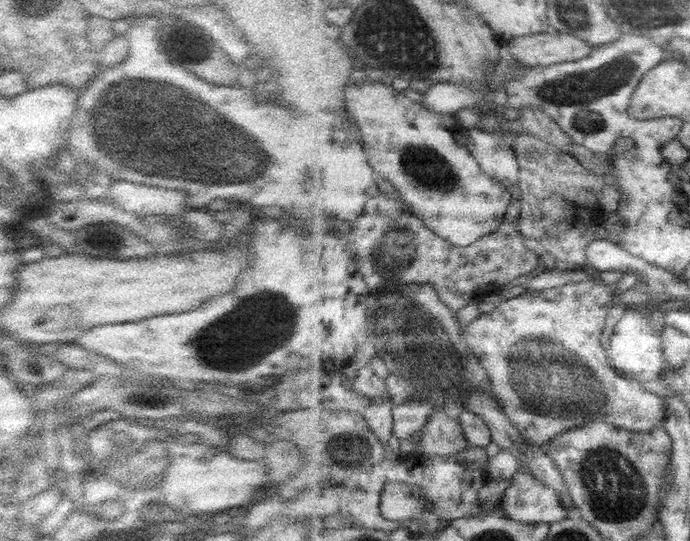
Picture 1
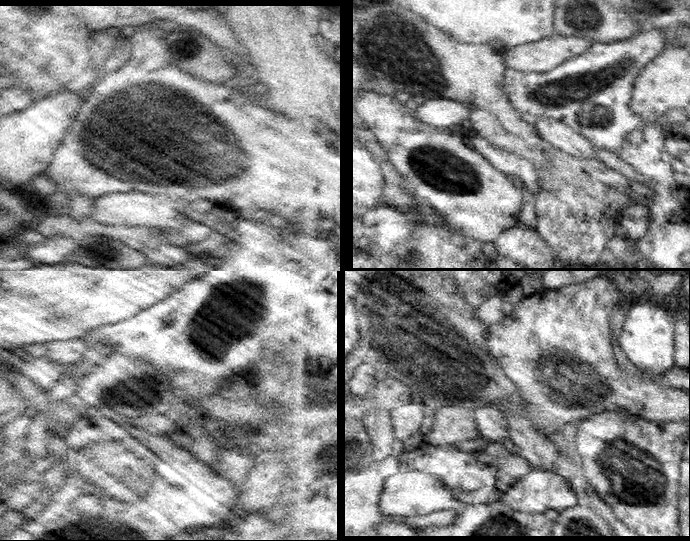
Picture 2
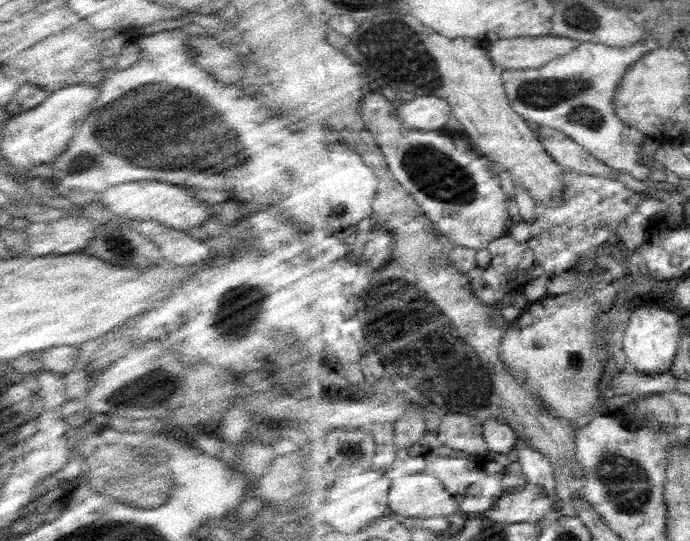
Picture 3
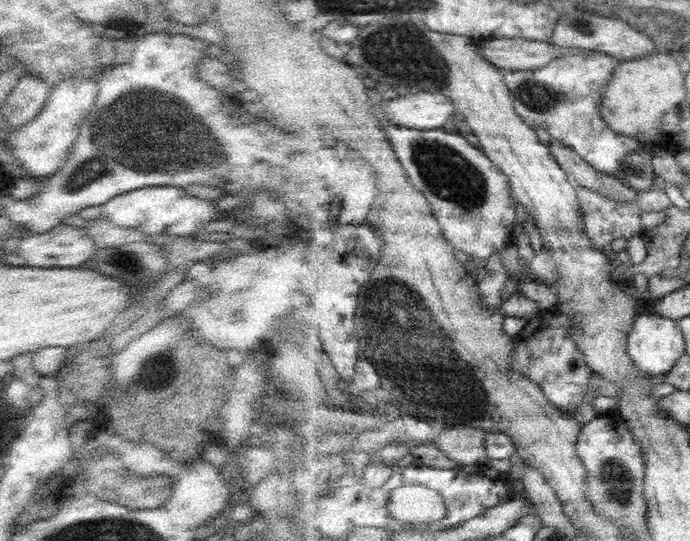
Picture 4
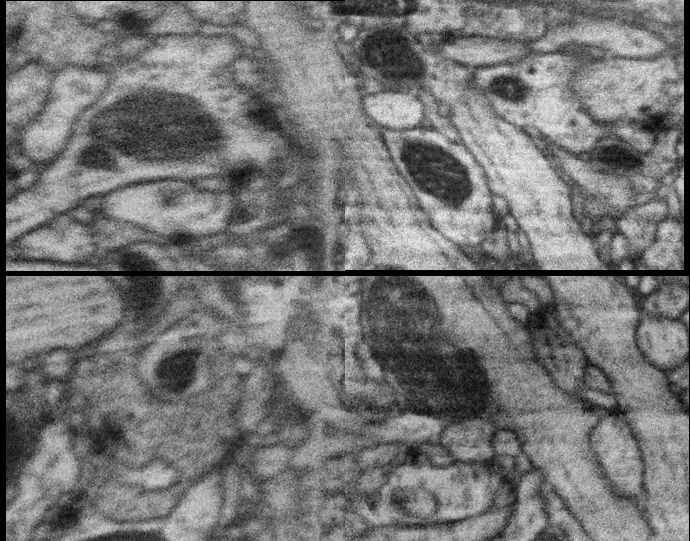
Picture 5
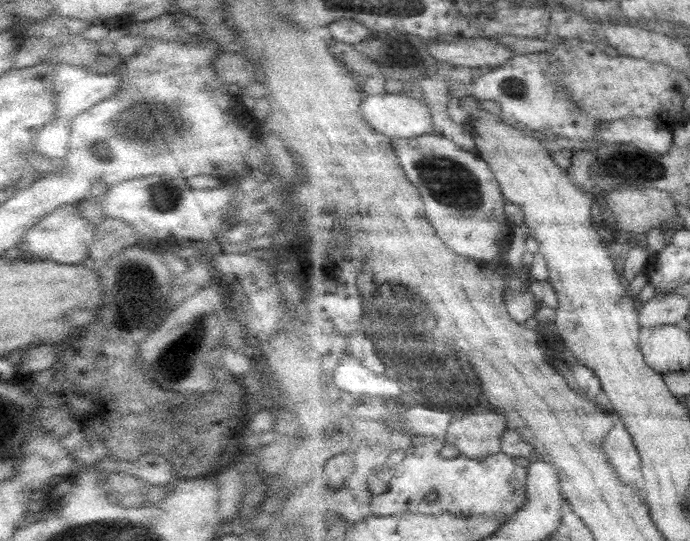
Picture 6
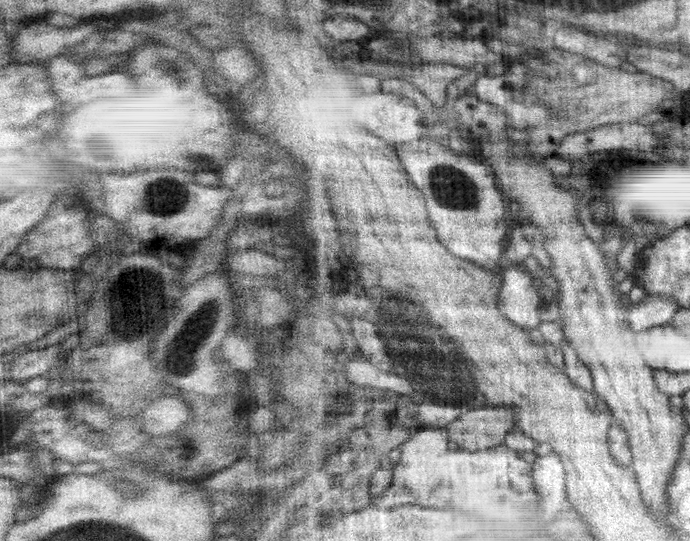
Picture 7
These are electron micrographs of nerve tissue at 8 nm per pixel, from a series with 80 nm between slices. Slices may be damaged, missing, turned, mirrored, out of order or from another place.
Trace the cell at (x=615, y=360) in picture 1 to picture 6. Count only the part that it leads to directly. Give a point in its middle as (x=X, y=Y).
(x=668, y=349)

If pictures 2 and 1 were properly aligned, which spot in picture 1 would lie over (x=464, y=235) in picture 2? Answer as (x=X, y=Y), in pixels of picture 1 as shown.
(x=444, y=240)

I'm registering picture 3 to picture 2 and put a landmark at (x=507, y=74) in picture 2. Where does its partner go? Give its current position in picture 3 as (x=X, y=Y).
(x=499, y=69)

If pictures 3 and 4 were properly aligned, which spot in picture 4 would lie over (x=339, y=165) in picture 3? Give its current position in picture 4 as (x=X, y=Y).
(x=339, y=160)

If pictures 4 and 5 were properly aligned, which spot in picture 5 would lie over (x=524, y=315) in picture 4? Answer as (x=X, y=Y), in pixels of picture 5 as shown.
(x=524, y=303)

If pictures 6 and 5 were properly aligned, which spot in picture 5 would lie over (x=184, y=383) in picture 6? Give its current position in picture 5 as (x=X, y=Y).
(x=193, y=386)

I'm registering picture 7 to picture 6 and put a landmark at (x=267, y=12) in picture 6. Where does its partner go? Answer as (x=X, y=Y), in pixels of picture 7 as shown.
(x=261, y=8)

